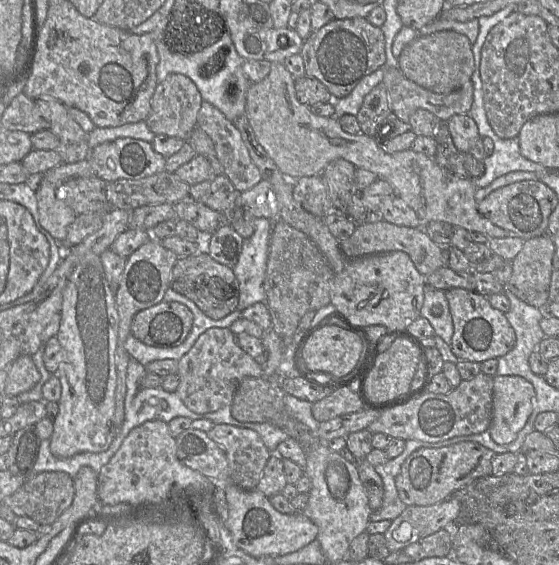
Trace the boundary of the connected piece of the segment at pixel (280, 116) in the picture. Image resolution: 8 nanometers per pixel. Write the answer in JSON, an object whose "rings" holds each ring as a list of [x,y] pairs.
{"rings":[[[271,62],[270,72],[266,78],[251,83],[246,93],[244,116],[247,118],[254,134],[279,170],[290,180],[301,177],[321,175],[326,166],[335,159],[345,159],[356,169],[365,169],[375,173],[379,179],[386,180],[394,189],[394,194],[411,207],[423,223],[443,221],[454,227],[462,227],[469,232],[478,231],[488,237],[504,238],[516,236],[513,232],[503,229],[484,217],[477,207],[475,199],[476,187],[472,181],[458,178],[441,168],[435,158],[428,157],[413,149],[387,153],[377,143],[377,137],[365,134],[351,135],[341,128],[335,117],[321,117],[313,114],[309,106],[299,102],[295,91],[295,78],[282,63]]]}

